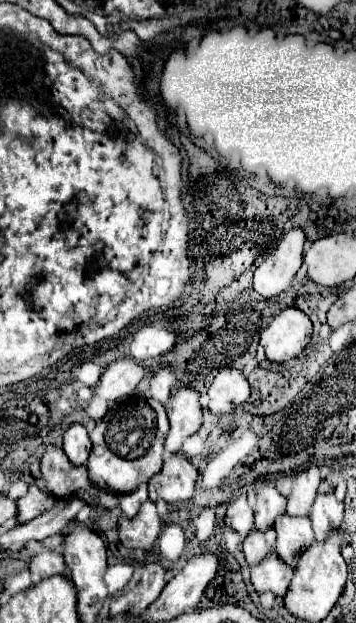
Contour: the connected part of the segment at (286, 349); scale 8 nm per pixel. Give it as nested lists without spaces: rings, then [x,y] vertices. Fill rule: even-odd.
[[[285,308],[273,318],[269,328],[261,332],[259,344],[265,348],[267,360],[273,364],[287,362],[301,354],[313,334],[311,320],[299,308]]]

